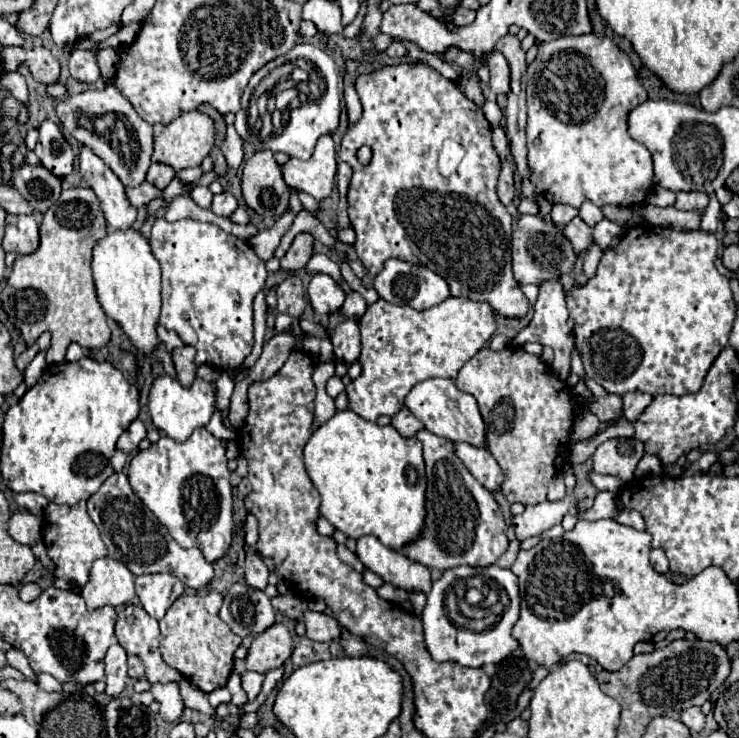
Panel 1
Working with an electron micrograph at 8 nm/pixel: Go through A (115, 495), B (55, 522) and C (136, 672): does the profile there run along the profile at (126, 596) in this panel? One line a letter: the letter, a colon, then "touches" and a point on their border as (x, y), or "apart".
A: touches (122, 562)
B: touches (90, 568)
C: apart

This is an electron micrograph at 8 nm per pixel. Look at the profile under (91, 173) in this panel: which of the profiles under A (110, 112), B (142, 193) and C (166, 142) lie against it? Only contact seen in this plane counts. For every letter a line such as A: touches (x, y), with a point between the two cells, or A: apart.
A: touches (105, 162)
B: touches (128, 200)
C: apart

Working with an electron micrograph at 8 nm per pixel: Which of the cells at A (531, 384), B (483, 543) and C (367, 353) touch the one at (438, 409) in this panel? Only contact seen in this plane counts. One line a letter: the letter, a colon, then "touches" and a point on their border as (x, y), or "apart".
A: touches (477, 407)
B: touches (439, 435)
C: touches (421, 381)

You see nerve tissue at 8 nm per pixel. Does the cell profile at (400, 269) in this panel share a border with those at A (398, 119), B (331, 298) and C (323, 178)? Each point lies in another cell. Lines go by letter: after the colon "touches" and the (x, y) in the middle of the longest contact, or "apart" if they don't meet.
A: touches (419, 264)
B: apart
C: apart

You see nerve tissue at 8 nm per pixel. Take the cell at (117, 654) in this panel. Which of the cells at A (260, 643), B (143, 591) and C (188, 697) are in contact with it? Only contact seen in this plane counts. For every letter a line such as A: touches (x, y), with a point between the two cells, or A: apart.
A: apart
B: apart
C: apart

